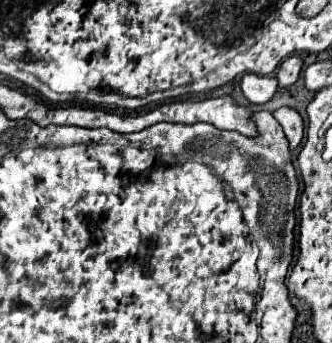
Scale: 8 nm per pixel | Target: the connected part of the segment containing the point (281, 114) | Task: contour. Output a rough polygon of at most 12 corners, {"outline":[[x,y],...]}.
{"outline":[[280,107],[274,117],[296,149],[304,137],[304,121],[292,107]]}

